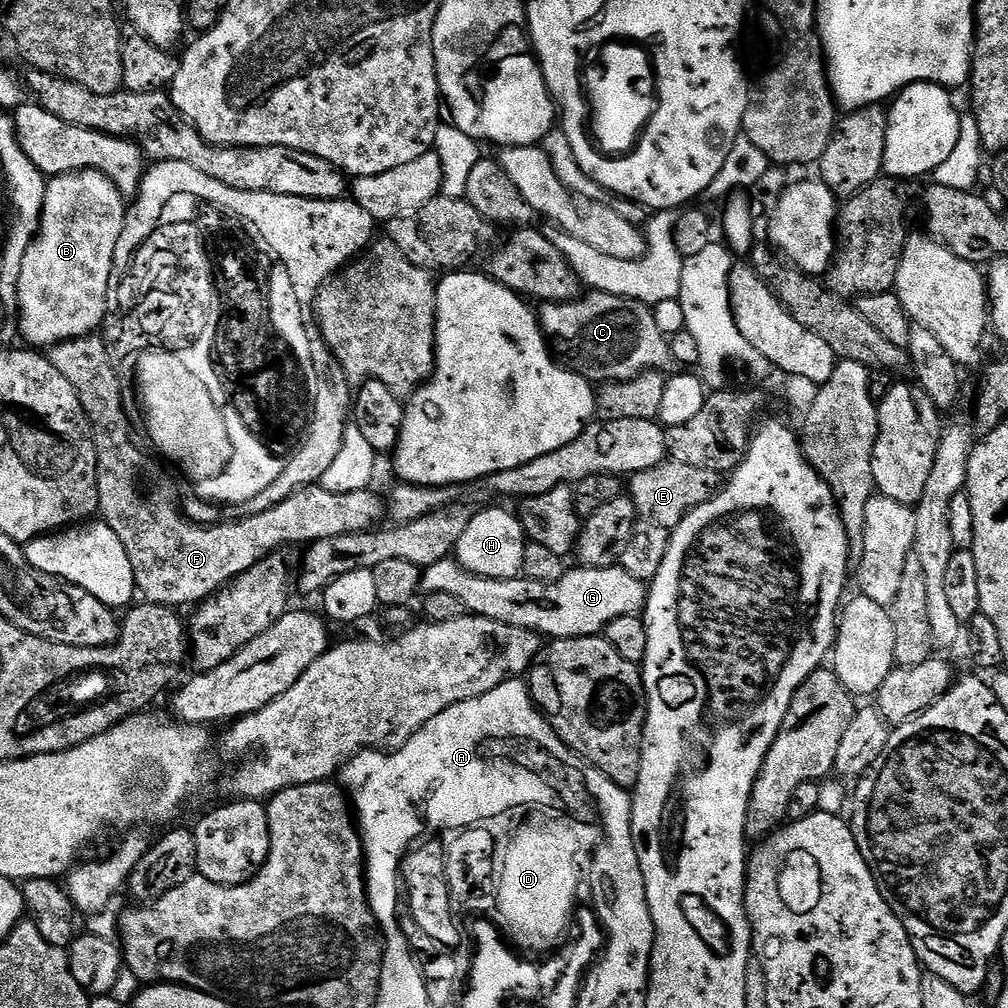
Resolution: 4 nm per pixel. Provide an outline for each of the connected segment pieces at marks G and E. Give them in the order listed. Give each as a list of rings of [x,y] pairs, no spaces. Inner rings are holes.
[[[449,558],[442,562],[434,562],[434,566],[423,569],[420,573],[420,592],[424,594],[451,594],[458,602],[462,602],[465,613],[482,618],[490,618],[494,622],[506,622],[506,626],[518,626],[522,630],[540,633],[541,637],[552,640],[569,640],[579,636],[598,636],[614,618],[626,618],[643,613],[644,602],[648,598],[645,581],[626,574],[619,566],[615,568],[569,567],[562,578],[553,584],[543,584],[533,580],[517,578],[499,580],[486,578],[473,572],[467,572],[458,560]]]
[[[671,458],[650,470],[642,470],[627,481],[626,492],[636,507],[636,515],[643,523],[662,526],[669,530],[678,526],[690,510],[702,506],[722,487],[721,473],[714,470],[698,470],[698,466],[686,466]]]

